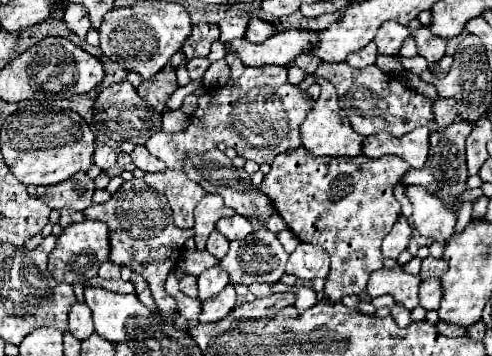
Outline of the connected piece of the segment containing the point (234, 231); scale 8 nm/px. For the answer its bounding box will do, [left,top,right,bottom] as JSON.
[217,214,253,240]

